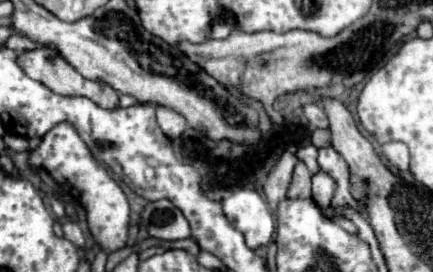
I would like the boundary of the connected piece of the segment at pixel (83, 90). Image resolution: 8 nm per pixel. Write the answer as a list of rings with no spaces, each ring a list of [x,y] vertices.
[[[44,47],[44,49],[34,49],[28,53],[22,53],[18,56],[18,65],[24,69],[24,73],[28,73],[32,79],[44,83],[48,89],[52,89],[54,93],[60,93],[64,97],[88,97],[90,101],[94,101],[96,105],[100,105],[102,109],[116,109],[118,107],[118,93],[112,87],[100,85],[98,81],[90,81],[86,77],[82,77],[56,49],[52,47]]]

